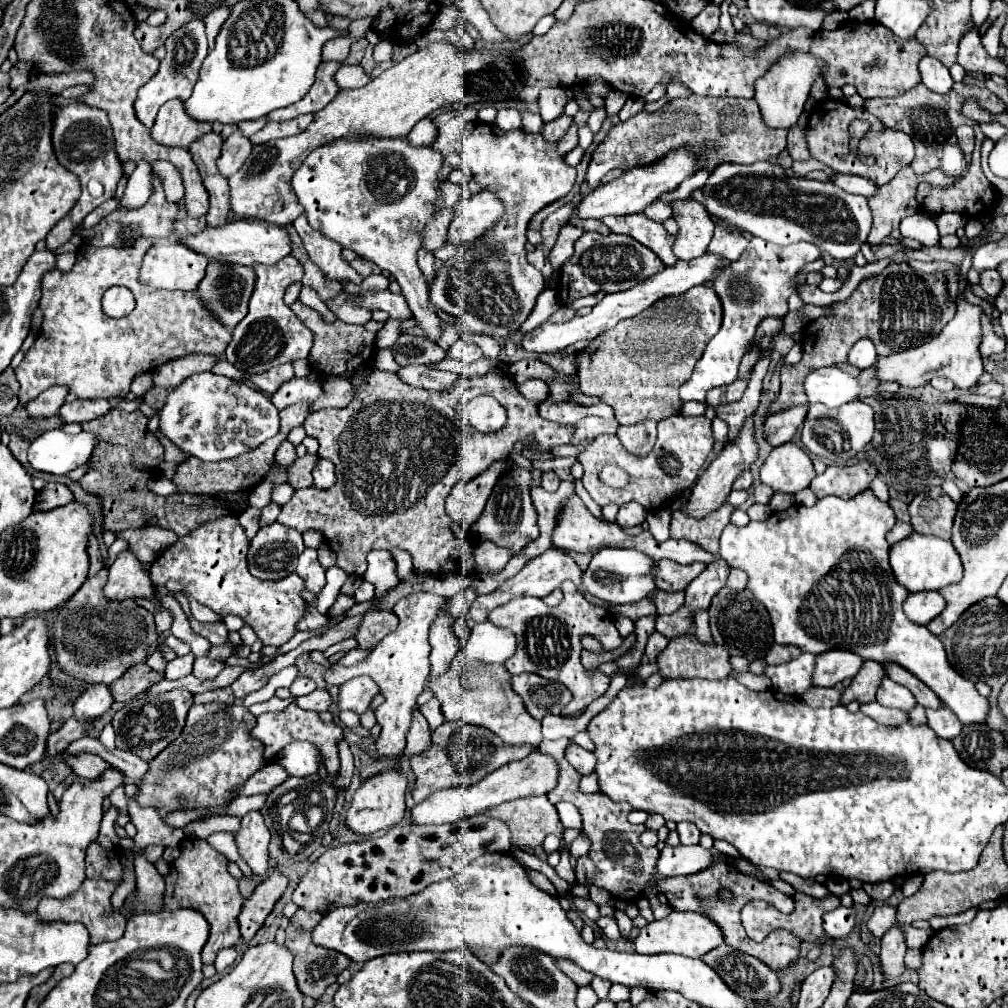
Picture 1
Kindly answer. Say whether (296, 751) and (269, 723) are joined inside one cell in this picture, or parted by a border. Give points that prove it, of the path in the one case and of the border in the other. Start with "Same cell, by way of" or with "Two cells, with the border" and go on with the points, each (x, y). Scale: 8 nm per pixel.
Two cells, with the border (274, 762), (277, 754), (285, 746), (291, 744), (291, 742), (307, 741), (317, 746), (318, 751), (325, 756), (325, 765)

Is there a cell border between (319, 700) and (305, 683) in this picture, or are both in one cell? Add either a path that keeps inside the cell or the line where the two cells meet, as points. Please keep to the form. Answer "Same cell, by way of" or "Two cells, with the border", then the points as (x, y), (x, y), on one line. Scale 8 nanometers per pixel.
Two cells, with the border (294, 703), (294, 701), (297, 698), (305, 696), (305, 694), (310, 694), (318, 688)

